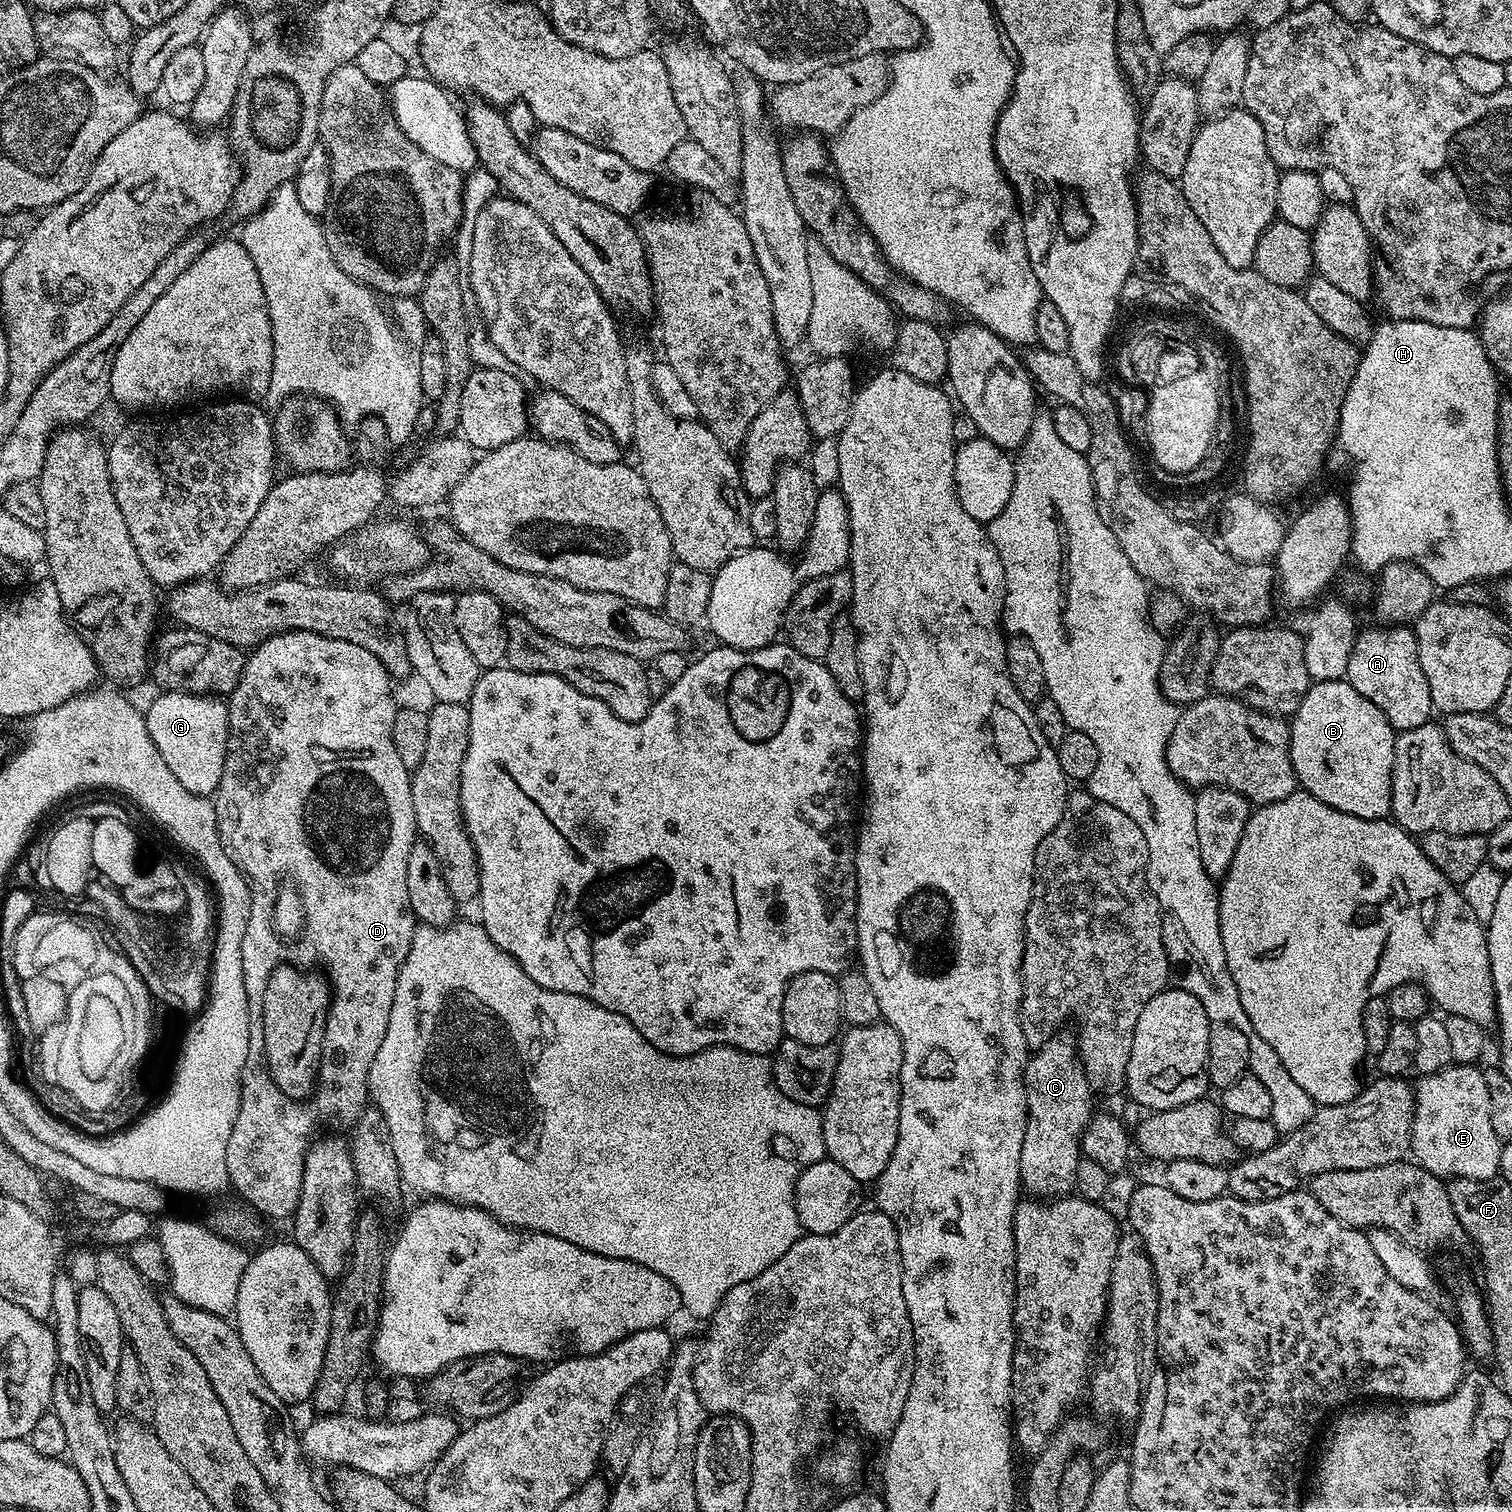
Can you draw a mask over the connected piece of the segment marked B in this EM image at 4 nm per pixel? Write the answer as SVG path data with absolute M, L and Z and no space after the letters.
M1347 679L1343 680L1317 680L1309 688L1307 694L1302 698L1298 710L1290 717L1290 762L1294 766L1296 783L1305 792L1309 792L1318 802L1326 802L1334 810L1342 810L1346 814L1354 814L1354 818L1366 818L1367 820L1383 820L1392 811L1392 771L1394 770L1394 746L1398 732L1393 728L1392 723L1370 702L1370 698L1362 698L1354 686L1348 684Z

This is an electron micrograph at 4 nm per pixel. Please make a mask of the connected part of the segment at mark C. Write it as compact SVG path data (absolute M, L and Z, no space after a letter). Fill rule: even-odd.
M1057 1034L1051 1036L1045 1044L1041 1044L1028 1057L1028 1064L1024 1067L1024 1089L1026 1090L1026 1106L1028 1107L1028 1117L1026 1118L1026 1134L1022 1138L1022 1158L1020 1159L1020 1182L1023 1191L1032 1198L1059 1198L1065 1194L1071 1193L1076 1187L1076 1171L1078 1170L1078 1162L1082 1159L1080 1151L1080 1138L1084 1134L1085 1128L1088 1127L1089 1120L1094 1115L1092 1109L1092 1099L1094 1093L1091 1086L1086 1082L1086 1074L1084 1068L1080 1065L1080 1057L1076 1050L1075 1039L1071 1035Z

